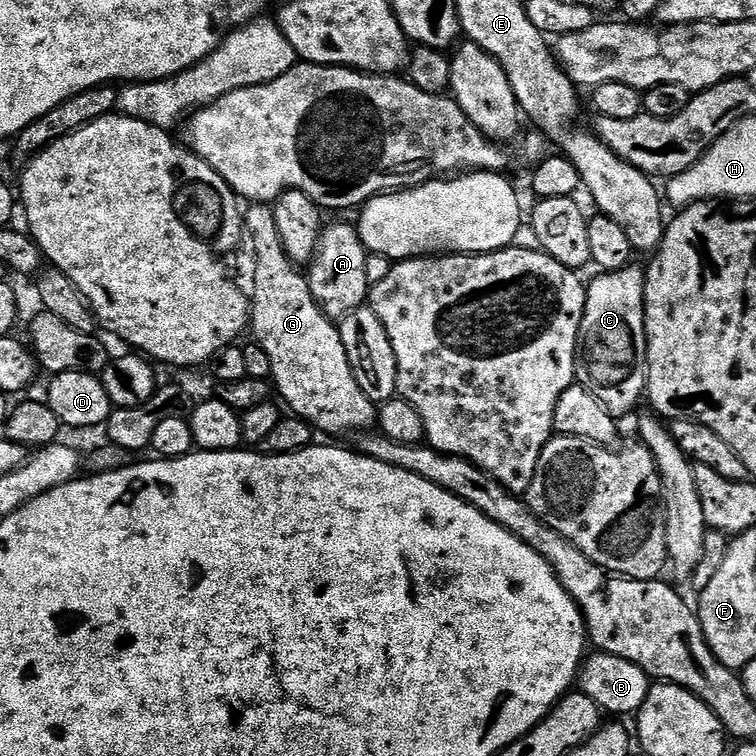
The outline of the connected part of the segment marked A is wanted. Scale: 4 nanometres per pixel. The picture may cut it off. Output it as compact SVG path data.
M332 224L321 231L320 245L316 247L306 275L314 302L334 322L343 320L369 303L370 285L366 278L366 258L369 255L359 231L353 225L351 228L348 224Z

